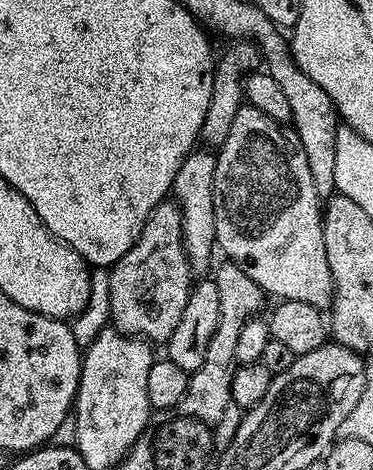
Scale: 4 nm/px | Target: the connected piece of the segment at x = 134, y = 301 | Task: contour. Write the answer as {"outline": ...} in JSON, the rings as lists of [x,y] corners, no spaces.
{"outline":[[[175,201],[159,203],[150,213],[138,241],[108,271],[111,326],[156,345],[167,344],[192,292],[194,272],[188,263],[182,233],[182,213]]]}

